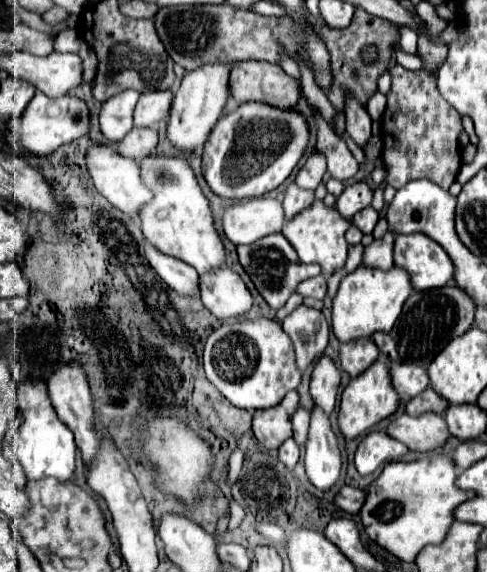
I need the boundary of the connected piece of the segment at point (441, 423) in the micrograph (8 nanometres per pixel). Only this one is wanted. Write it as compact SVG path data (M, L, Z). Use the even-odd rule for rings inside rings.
M403 413L387 425L385 433L405 443L411 451L433 451L443 447L445 439L449 437L445 419L435 413L423 413L419 417Z

